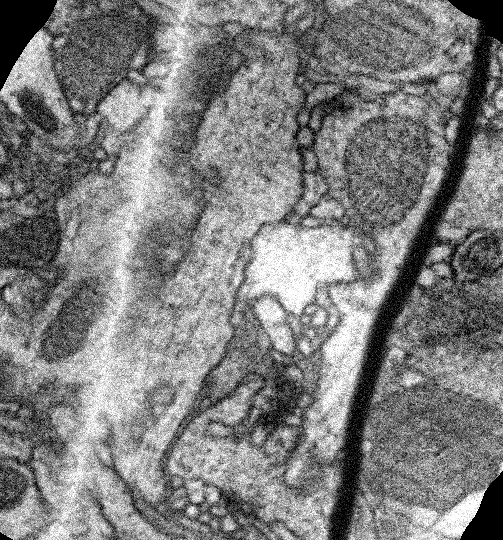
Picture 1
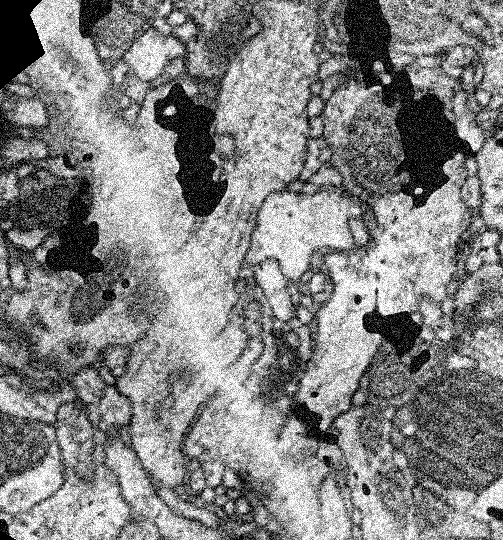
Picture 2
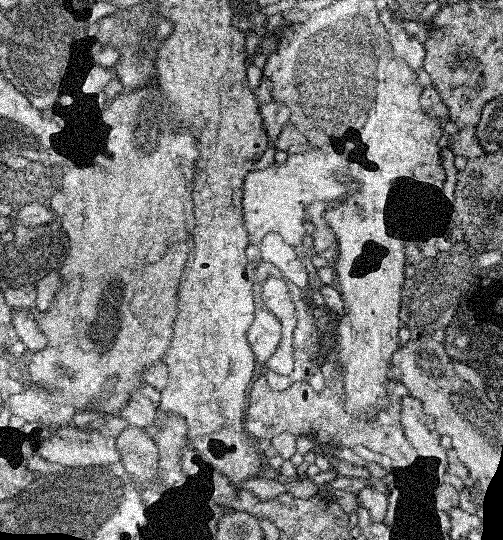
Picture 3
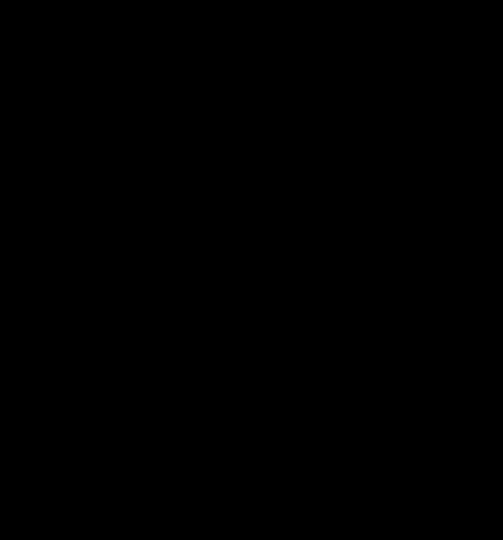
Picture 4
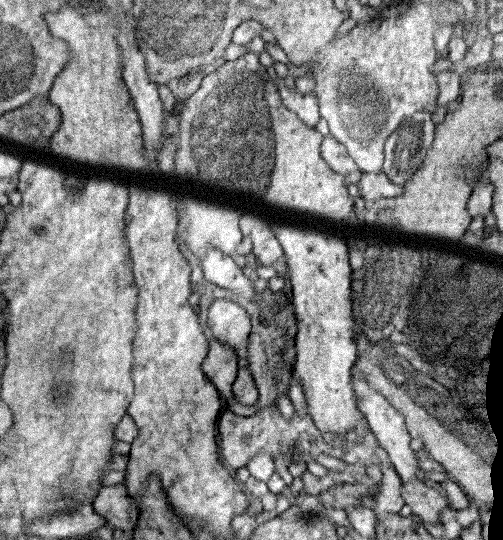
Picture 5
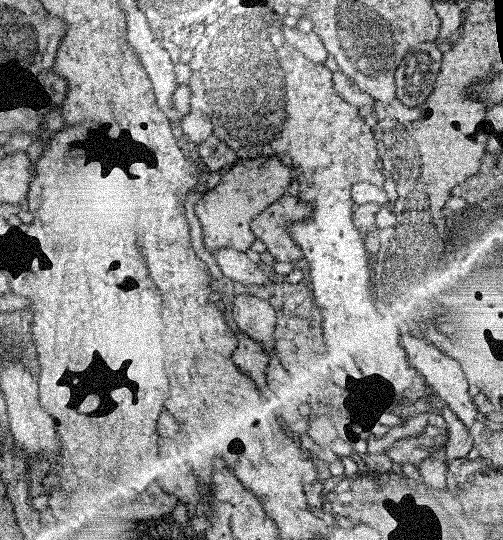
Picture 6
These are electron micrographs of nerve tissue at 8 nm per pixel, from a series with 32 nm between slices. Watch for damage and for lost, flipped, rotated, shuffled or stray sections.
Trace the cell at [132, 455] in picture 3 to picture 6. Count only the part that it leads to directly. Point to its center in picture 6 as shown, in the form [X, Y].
[182, 481]

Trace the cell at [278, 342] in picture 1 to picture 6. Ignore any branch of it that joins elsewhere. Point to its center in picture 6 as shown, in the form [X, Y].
[235, 265]

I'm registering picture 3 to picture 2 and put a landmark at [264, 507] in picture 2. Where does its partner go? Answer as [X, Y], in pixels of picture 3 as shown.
[343, 460]

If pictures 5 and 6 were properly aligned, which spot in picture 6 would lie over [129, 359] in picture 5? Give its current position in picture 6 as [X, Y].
[161, 356]

